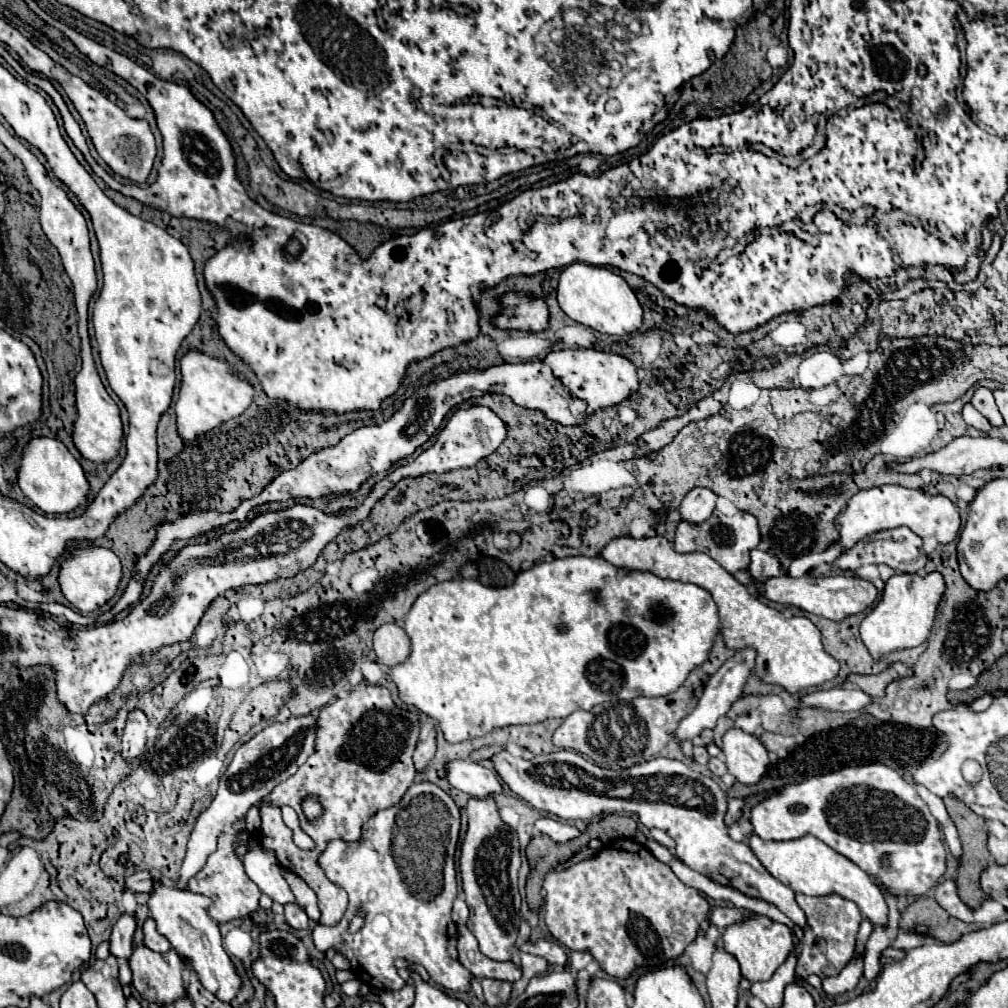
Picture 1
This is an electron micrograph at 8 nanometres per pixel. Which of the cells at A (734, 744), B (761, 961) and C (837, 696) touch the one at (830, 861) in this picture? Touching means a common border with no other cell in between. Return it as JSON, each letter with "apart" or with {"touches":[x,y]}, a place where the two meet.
{"A":"apart","B":"apart","C":"apart"}

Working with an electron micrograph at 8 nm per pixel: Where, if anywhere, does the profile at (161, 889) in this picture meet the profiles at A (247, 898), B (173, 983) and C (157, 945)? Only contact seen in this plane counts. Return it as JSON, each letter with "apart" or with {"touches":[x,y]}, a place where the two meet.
{"A":{"touches":[208,905]},"B":{"touches":[177,952]},"C":{"touches":[160,932]}}

